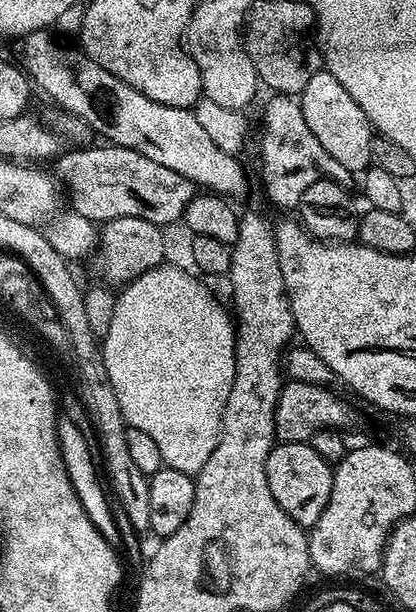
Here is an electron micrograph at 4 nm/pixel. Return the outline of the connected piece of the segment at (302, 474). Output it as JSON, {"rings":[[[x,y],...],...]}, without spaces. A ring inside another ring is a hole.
{"rings":[[[279,442],[267,455],[265,474],[269,482],[269,490],[273,498],[277,498],[277,506],[293,518],[304,530],[310,530],[325,510],[329,502],[330,491],[333,490],[333,468],[317,450],[313,450],[307,442]]]}

